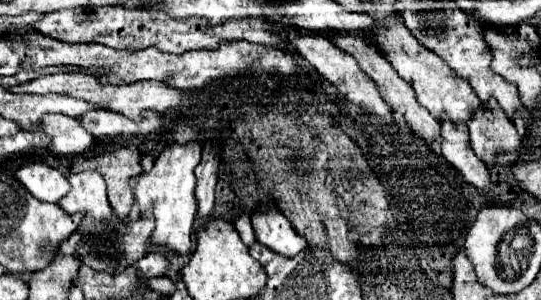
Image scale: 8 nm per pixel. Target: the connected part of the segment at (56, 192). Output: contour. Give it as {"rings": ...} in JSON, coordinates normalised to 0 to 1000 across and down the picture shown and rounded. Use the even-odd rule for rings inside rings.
{"rings":[[[50,543],[31,570],[31,597],[61,657],[83,677],[109,677],[131,617],[116,577],[83,543]]]}

